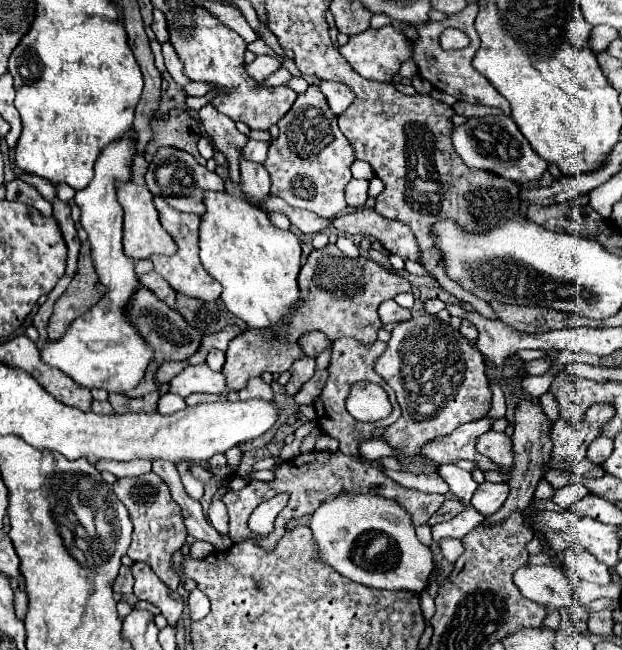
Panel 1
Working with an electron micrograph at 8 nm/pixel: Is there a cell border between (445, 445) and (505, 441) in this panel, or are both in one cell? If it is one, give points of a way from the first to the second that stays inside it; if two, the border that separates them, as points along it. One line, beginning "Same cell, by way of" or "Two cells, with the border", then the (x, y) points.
Two cells, with the border (492, 429), (479, 437), (479, 440), (476, 442), (476, 448), (481, 455), (486, 456), (487, 459), (497, 464), (502, 472)

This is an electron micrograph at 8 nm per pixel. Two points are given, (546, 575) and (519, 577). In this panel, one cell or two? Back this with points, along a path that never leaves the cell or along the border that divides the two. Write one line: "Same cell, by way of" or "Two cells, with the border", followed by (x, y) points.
Same cell, by way of (533, 582)

